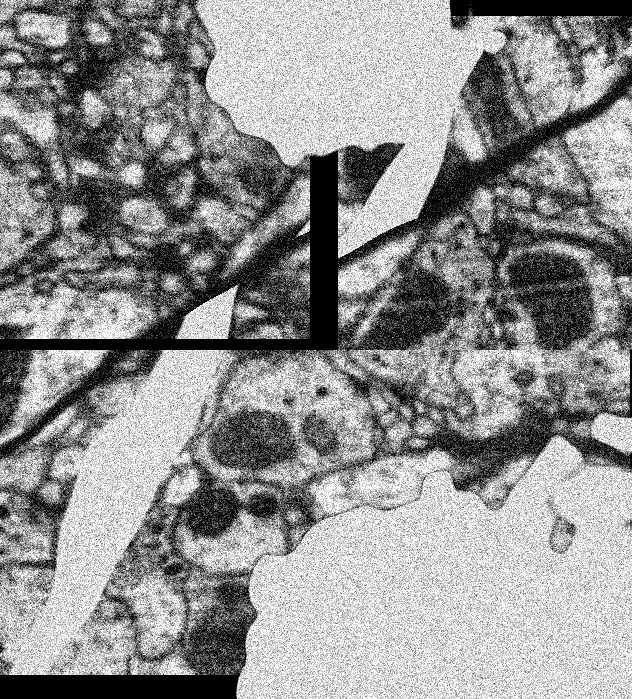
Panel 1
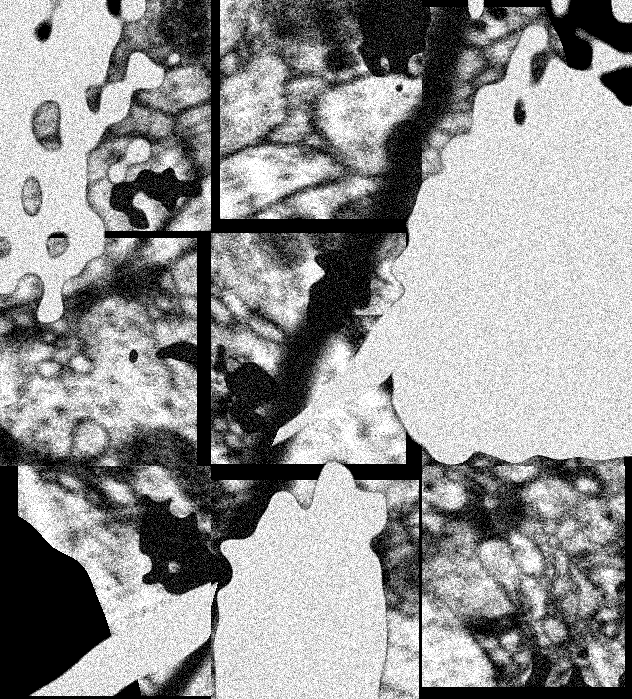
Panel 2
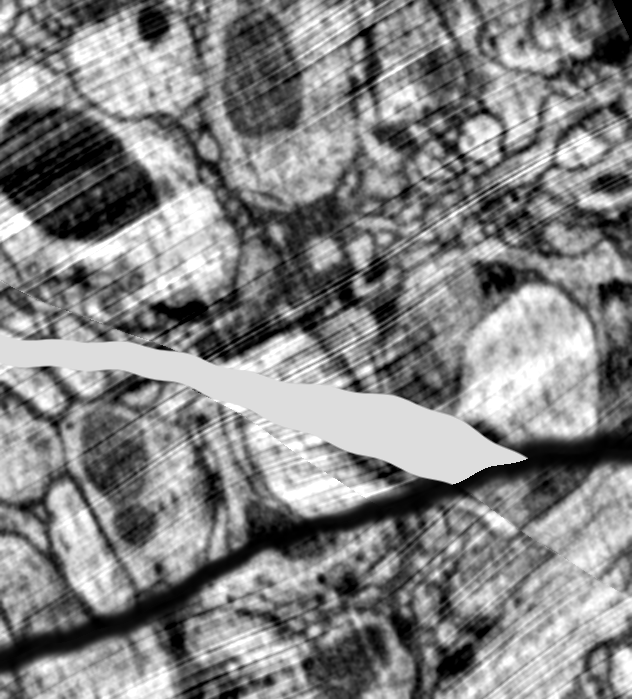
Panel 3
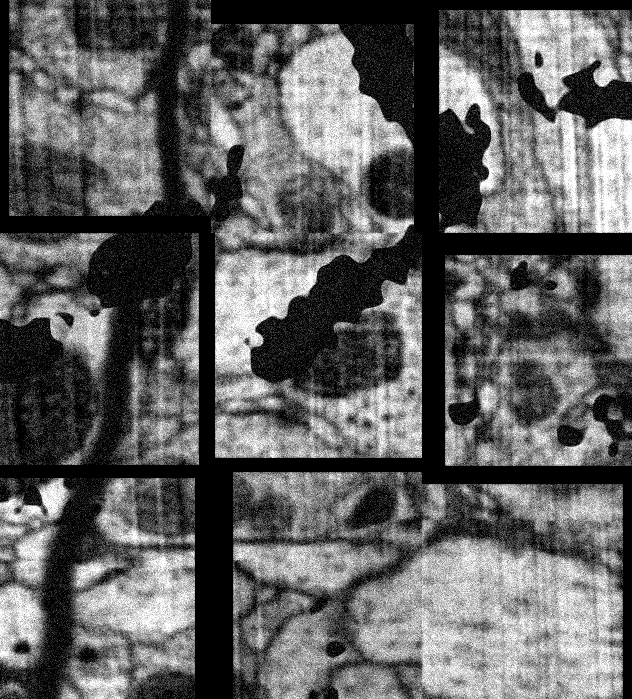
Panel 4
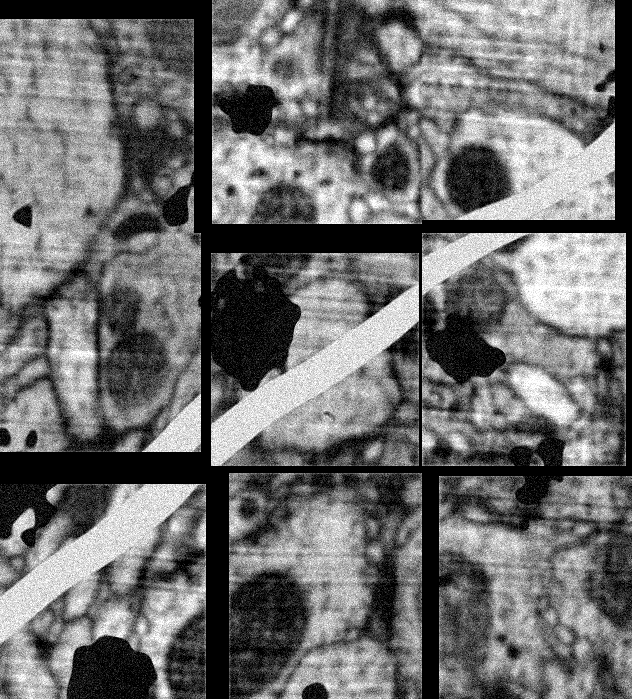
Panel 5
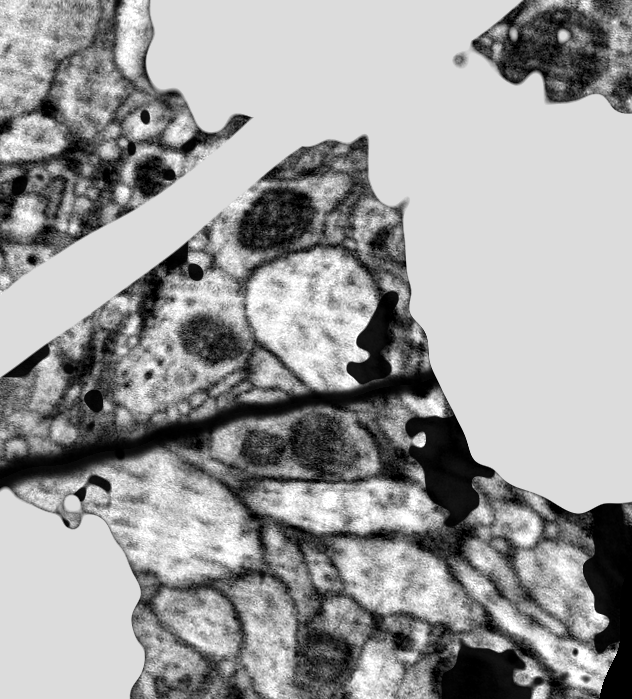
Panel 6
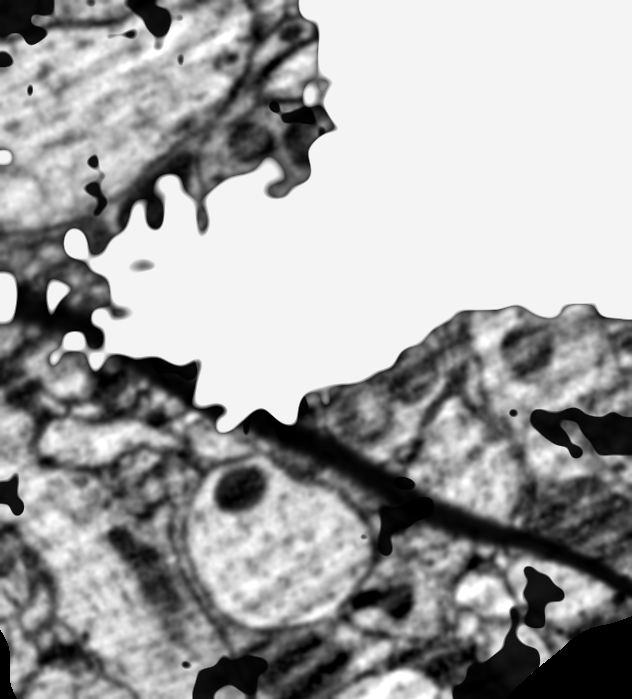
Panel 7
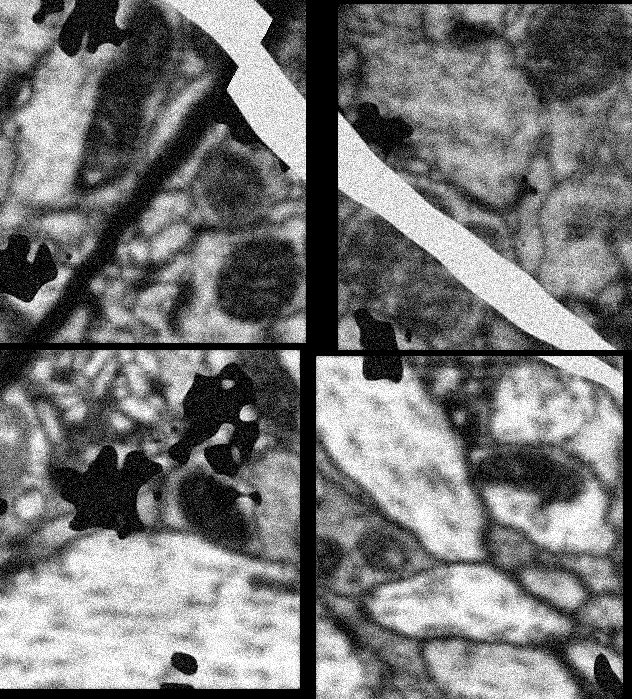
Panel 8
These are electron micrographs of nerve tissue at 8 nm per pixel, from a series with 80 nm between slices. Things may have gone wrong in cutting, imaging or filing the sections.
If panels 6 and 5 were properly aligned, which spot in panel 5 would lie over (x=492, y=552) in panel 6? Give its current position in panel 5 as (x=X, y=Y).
(x=77, y=614)

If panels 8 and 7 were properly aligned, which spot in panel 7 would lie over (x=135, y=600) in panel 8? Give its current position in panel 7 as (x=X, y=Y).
(x=56, y=147)

